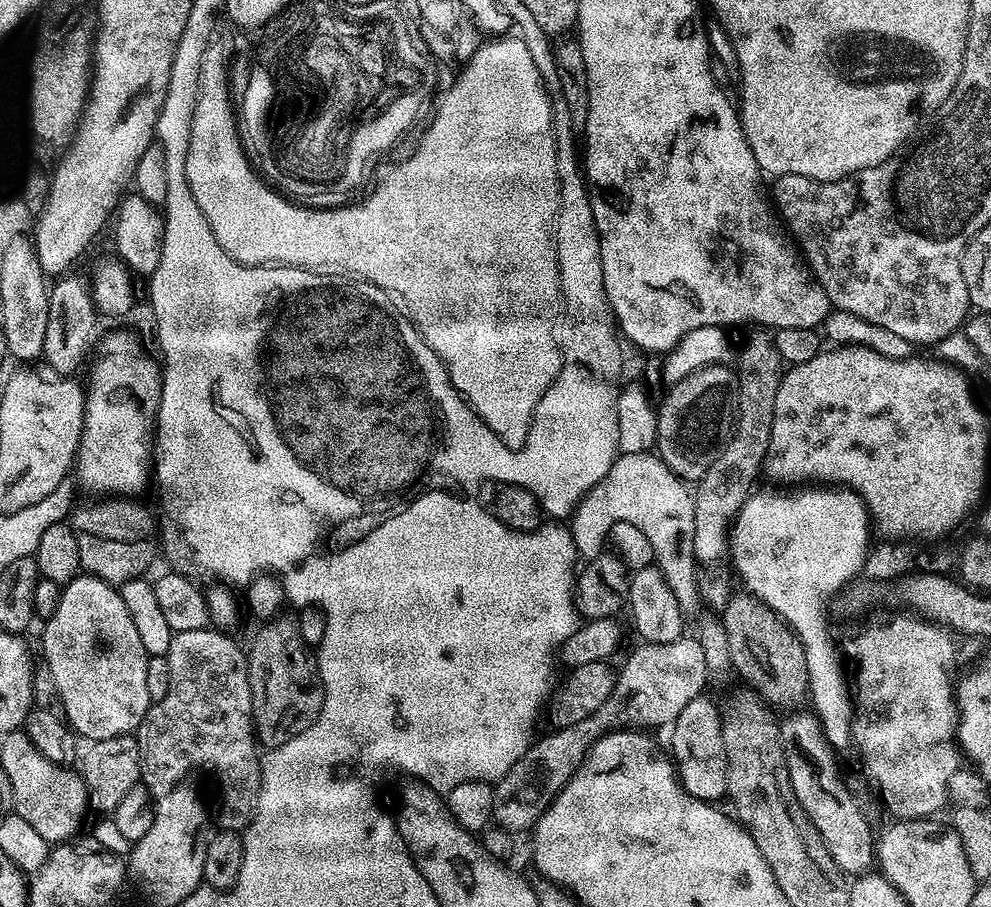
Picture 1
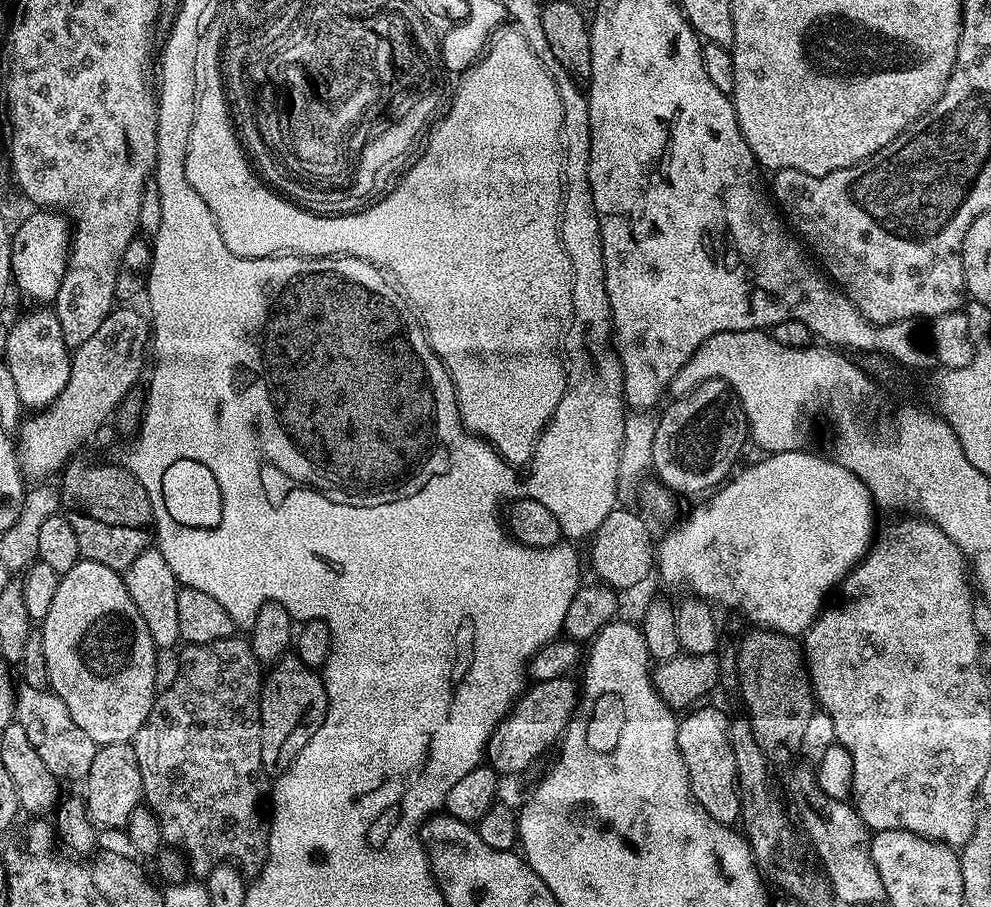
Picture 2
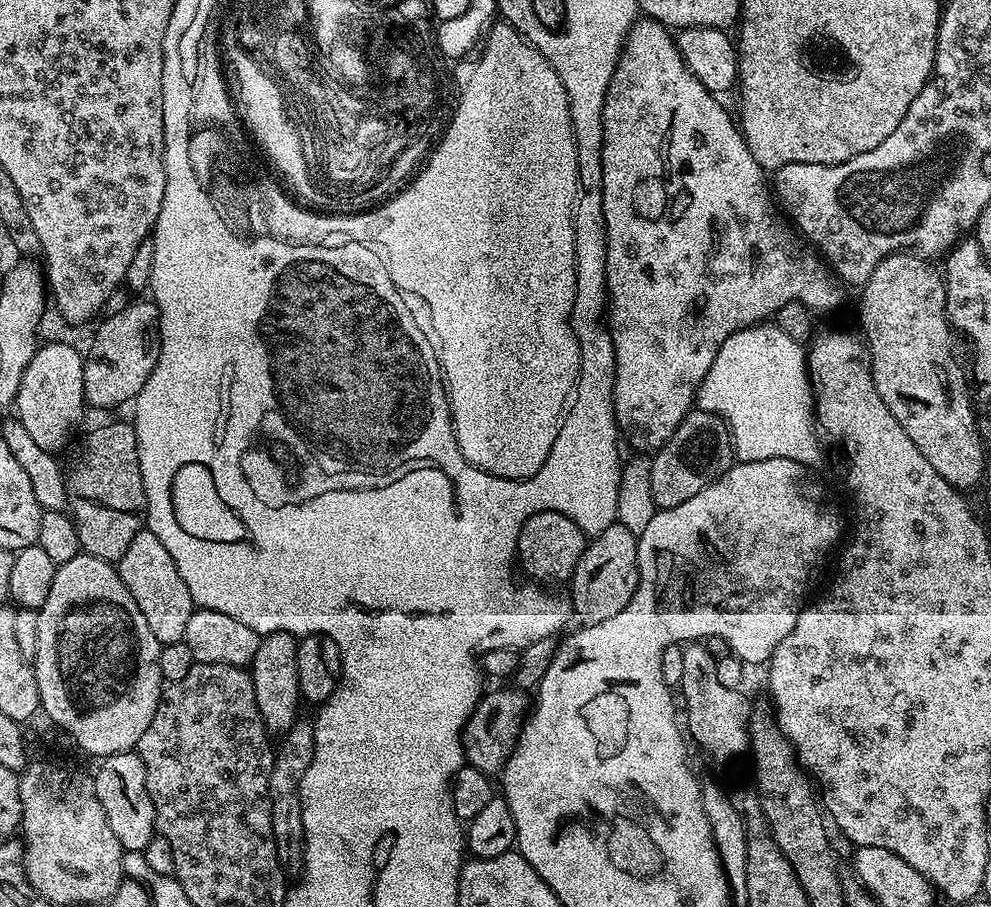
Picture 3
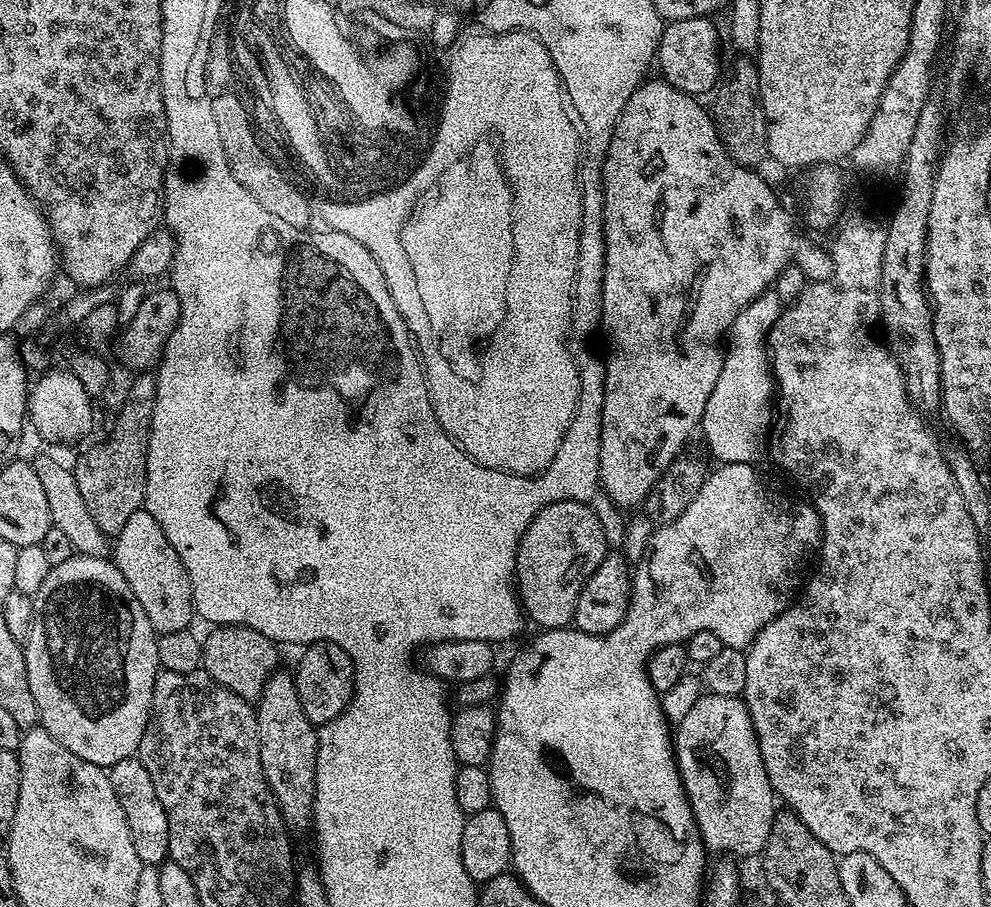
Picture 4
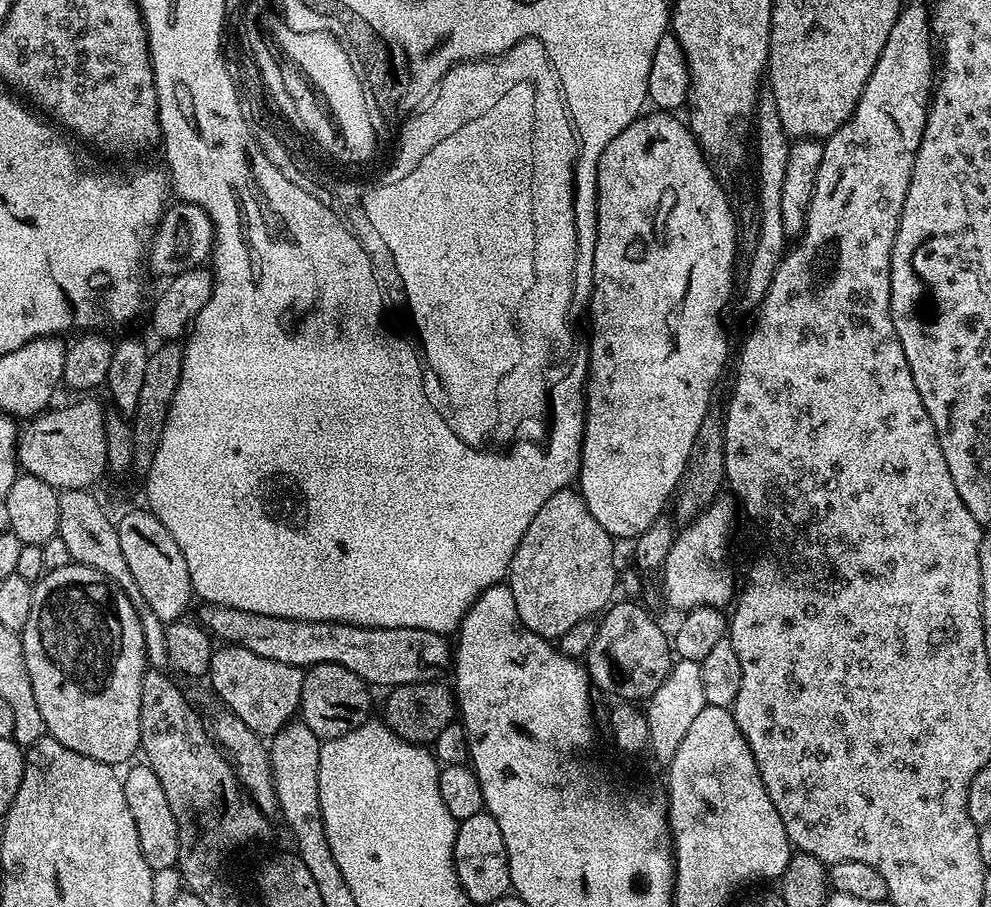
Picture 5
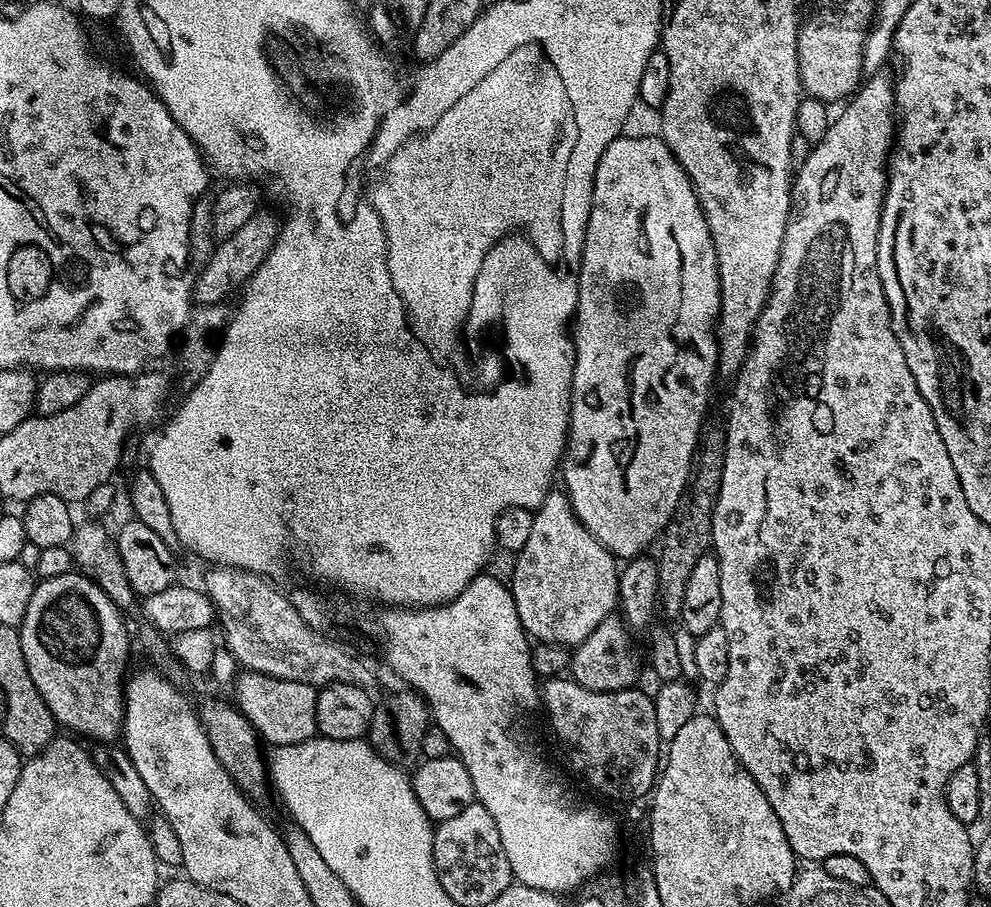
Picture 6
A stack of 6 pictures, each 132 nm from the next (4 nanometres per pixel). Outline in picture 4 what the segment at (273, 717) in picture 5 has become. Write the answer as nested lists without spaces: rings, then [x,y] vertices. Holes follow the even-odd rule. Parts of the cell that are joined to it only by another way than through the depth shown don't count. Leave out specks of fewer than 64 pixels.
[[[237,624],[216,626],[209,632],[212,633],[208,637],[205,635],[202,640],[203,671],[208,672],[214,682],[226,686],[226,690],[234,690],[234,694],[238,694],[243,700],[259,701],[266,682],[279,665],[276,664],[280,660],[279,654],[276,653],[277,645],[270,638],[258,634],[258,630],[250,630]]]

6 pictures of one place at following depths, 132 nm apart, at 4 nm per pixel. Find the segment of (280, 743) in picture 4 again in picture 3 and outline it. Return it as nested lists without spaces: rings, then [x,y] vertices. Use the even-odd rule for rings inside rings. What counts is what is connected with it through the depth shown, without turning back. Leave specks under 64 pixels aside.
[[[272,630],[261,639],[258,654],[254,654],[250,671],[254,682],[254,698],[262,714],[262,722],[269,733],[287,733],[296,723],[302,697],[298,686],[298,650],[297,637],[290,632]]]

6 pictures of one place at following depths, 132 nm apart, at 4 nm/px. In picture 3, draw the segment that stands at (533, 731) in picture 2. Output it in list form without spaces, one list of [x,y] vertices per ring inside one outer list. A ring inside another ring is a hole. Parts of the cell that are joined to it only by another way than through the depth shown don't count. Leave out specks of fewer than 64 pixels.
[[[500,686],[497,692],[485,691],[476,703],[462,733],[464,741],[464,759],[467,767],[477,768],[492,778],[503,773],[504,763],[512,756],[516,739],[524,729],[524,721],[530,712],[530,700],[523,691],[512,686]],[[508,687],[508,688],[504,688]]]

